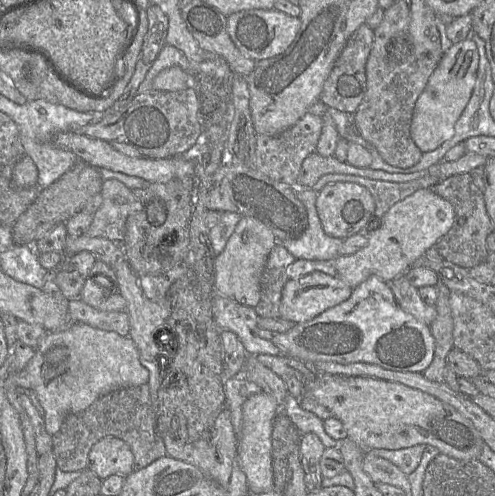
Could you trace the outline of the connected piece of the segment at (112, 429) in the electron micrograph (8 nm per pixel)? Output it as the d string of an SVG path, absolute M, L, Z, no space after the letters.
M147 383L115 389L86 409L67 415L60 429L52 435L52 453L57 468L64 472L85 470L91 447L106 436L117 437L130 446L134 457L133 471L139 471L167 454L164 441L157 431L157 414Z

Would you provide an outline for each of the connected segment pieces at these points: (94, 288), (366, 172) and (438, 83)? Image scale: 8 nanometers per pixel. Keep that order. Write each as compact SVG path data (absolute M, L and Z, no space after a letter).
M89 276L85 280L79 299L100 311L123 311L126 309L126 300L118 292L116 285L105 288Z
M315 151L307 156L303 161L300 175L298 176L297 186L311 188L322 176L327 174L349 174L373 180L401 183L421 178L429 171L430 169L426 169L409 174L393 174L382 170L358 168L348 164L347 162L340 162L334 156L321 156L317 151Z
M468 37L453 43L443 53L439 64L429 77L425 90L417 99L413 111L410 133L423 153L435 150L452 137L455 123L469 102L475 86L478 64L477 46Z

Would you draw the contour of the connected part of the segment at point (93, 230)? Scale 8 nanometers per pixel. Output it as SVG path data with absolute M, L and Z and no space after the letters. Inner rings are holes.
M103 181L100 194L103 202L93 214L91 225L85 235L106 238L122 243L127 218L140 209L140 203L133 192L121 181Z

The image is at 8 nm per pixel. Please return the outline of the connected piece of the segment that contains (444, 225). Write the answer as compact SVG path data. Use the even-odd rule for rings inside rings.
M431 188L417 190L412 195L395 203L384 215L379 227L368 231L368 242L365 247L355 254L339 255L336 259L329 260L329 262L337 269L337 276L352 289L372 275L390 283L395 278L405 275L429 248L435 246L439 239L450 230L454 218L455 211L450 202L437 195Z

